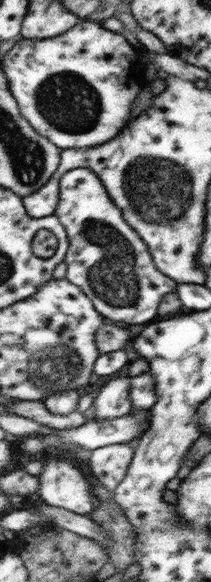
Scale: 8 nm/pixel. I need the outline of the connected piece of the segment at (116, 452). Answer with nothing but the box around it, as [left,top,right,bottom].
[90,444,134,491]

